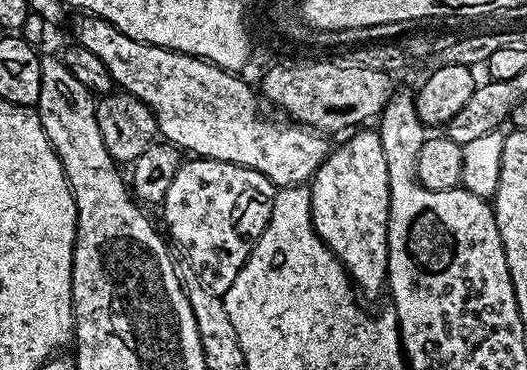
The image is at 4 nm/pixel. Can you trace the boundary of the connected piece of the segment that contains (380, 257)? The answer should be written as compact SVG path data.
M367 129L348 134L348 139L336 151L334 148L311 176L311 220L323 244L343 262L352 284L362 294L375 295L384 290L387 281L389 165L385 165L378 130L363 130Z

